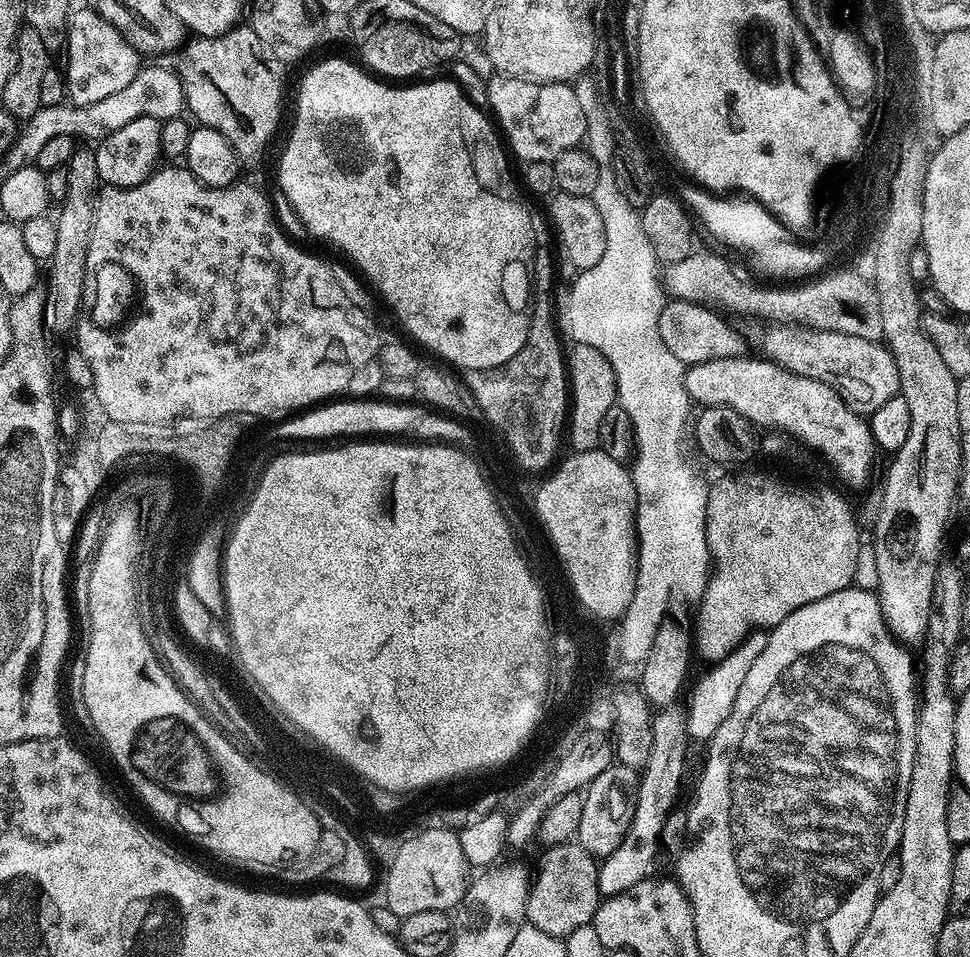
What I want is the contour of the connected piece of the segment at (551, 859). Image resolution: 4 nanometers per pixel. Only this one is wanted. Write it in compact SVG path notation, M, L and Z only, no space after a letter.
M578 842L554 844L543 851L540 873L537 876L535 873L528 889L526 920L542 930L542 934L567 938L575 931L587 929L600 905L602 895L599 890L598 860Z

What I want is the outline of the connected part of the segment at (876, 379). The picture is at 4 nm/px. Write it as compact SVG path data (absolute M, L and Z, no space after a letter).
M772 326L769 329L764 336L763 355L772 363L777 364L779 368L785 368L799 376L814 378L830 386L844 399L850 410L861 414L871 414L874 410L878 410L878 406L882 406L882 402L894 398L899 393L898 366L883 343L866 338L854 338L850 334L817 332L803 326Z

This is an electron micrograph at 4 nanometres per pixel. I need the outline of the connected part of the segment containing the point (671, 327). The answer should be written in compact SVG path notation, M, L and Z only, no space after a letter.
M672 298L665 303L662 314L658 318L658 334L662 338L662 342L666 342L666 350L670 350L670 354L674 354L674 358L678 358L686 366L710 362L714 358L734 358L735 356L745 355L743 334L730 321L723 320L723 318L728 319L711 307Z

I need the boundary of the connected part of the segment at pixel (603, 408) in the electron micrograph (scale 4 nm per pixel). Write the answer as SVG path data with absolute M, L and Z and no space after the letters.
M573 343L572 349L568 348L566 352L566 375L570 385L570 423L566 428L566 436L572 439L572 448L577 452L593 451L601 443L601 425L606 412L610 410L612 405L617 403L616 395L616 375L610 366L608 359L598 350L594 350L594 346L586 346L585 344Z

